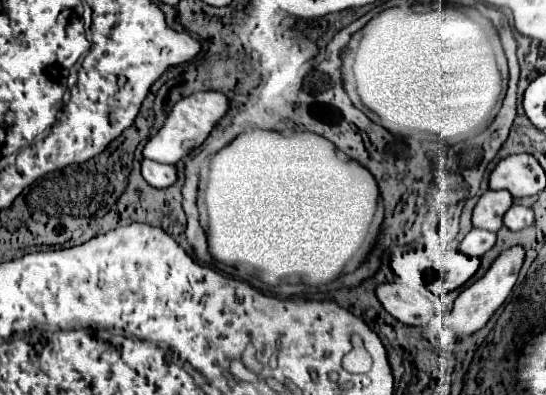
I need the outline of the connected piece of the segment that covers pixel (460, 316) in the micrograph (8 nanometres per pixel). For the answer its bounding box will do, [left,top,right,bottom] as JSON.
[449,244,525,336]

